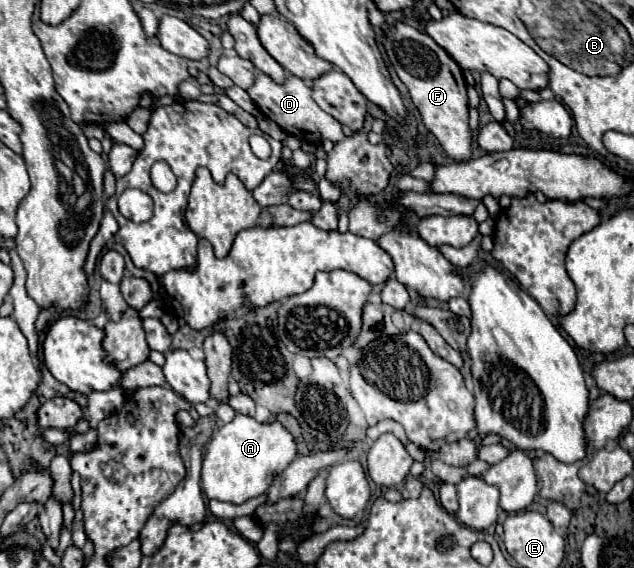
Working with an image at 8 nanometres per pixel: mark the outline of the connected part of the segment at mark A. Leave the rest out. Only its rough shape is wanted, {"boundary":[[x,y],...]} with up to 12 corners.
{"boundary":[[235,414],[205,444],[207,498],[265,494],[295,456],[279,420]]}

